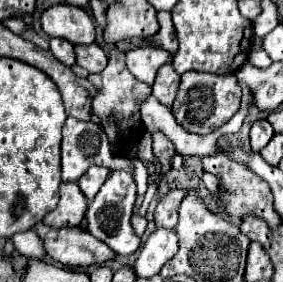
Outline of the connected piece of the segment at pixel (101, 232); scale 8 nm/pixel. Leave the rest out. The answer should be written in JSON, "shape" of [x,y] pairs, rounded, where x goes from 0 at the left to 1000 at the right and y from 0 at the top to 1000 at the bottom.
{"shape":[[[392,606],[364,663],[307,734],[300,770],[314,791],[314,826],[350,855],[378,862],[413,904],[463,904],[498,876],[498,840],[477,833],[456,784],[477,727],[477,691],[484,691],[484,656],[470,642],[470,621],[456,606]]]}

